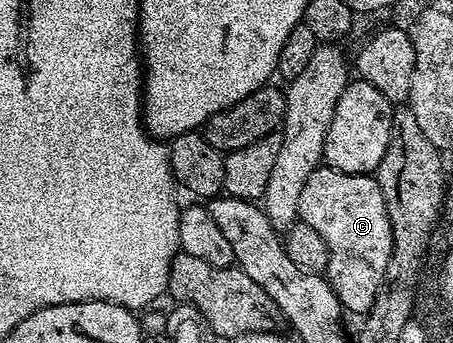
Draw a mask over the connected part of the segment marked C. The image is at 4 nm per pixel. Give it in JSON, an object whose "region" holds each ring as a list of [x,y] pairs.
{"region":[[[321,167],[314,170],[310,175],[310,179],[306,179],[306,183],[302,187],[302,193],[298,195],[298,217],[301,222],[309,224],[326,243],[326,247],[328,248],[326,280],[330,283],[334,295],[338,295],[341,305],[344,306],[349,314],[367,314],[374,303],[374,295],[378,295],[378,287],[382,287],[382,275],[386,275],[386,263],[390,263],[390,255],[392,254],[392,224],[388,218],[386,203],[384,202],[384,196],[380,190],[380,184],[376,181],[375,176],[366,173],[343,173],[337,169],[329,169],[327,167]]]}

